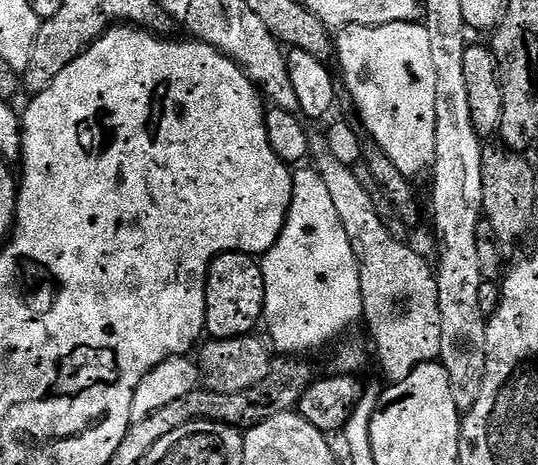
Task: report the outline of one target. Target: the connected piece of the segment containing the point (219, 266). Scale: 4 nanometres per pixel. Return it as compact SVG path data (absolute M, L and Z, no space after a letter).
M226 252L221 254L207 269L207 293L205 294L205 322L207 323L205 332L212 340L228 340L229 338L237 338L238 336L249 336L256 331L255 327L260 327L261 321L264 319L263 303L265 302L265 282L263 281L263 270L260 261L254 256L248 256L246 252Z

